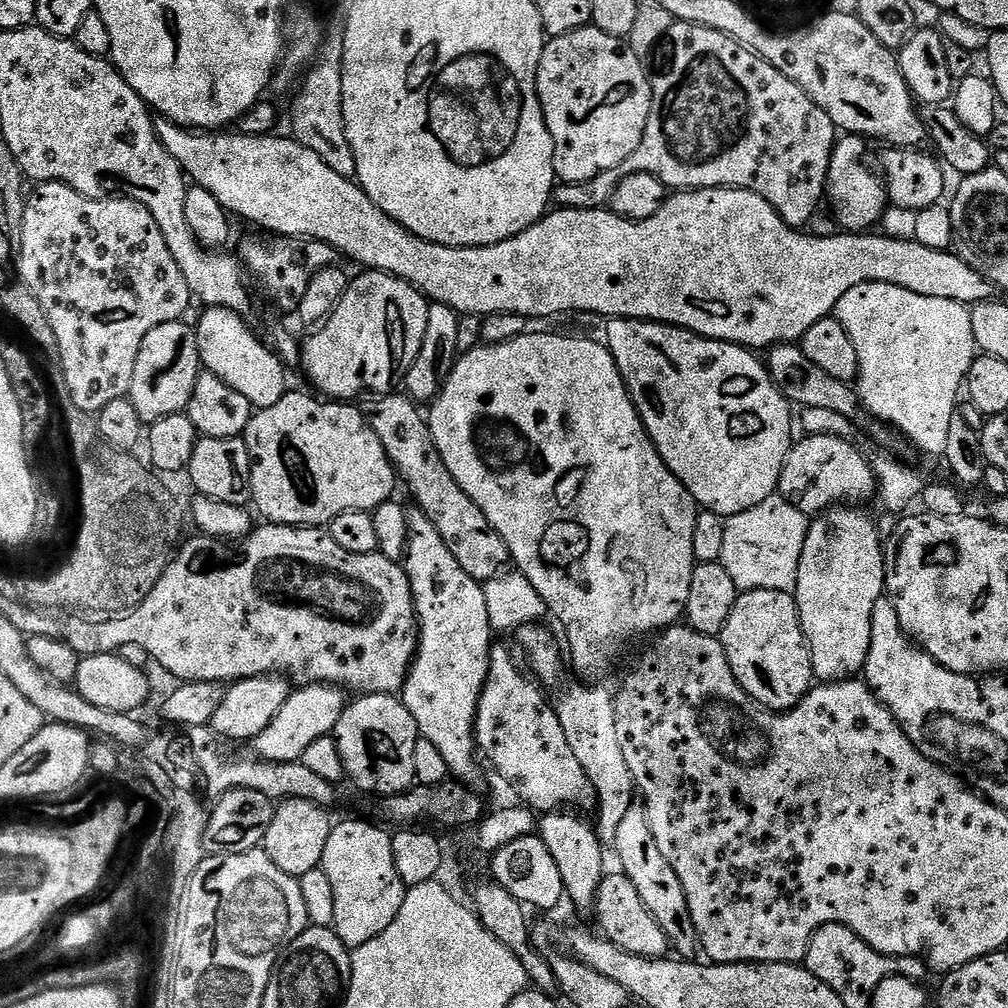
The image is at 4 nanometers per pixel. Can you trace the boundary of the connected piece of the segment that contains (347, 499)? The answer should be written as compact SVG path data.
M289 390L285 392L284 397L278 402L274 402L274 406L259 409L253 415L242 435L242 439L246 442L248 453L252 459L252 499L251 503L256 504L256 508L265 517L265 521L274 524L286 524L289 526L299 526L301 528L314 528L317 526L331 525L334 518L338 518L338 514L343 512L359 512L359 511L375 511L378 505L384 504L386 501L393 499L394 490L398 488L398 477L395 468L391 464L391 460L382 446L382 442L378 439L378 434L374 434L374 430L368 425L367 415L363 411L360 412L352 402L321 402L315 395L307 396L304 392L295 392Z

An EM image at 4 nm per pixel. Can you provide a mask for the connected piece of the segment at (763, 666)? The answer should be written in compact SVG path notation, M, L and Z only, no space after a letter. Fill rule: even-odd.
M754 590L741 592L736 600L734 610L718 637L726 650L726 658L730 662L730 670L734 670L734 678L746 690L750 699L756 701L770 712L788 712L796 707L808 695L814 684L812 659L808 649L808 639L800 625L800 615L796 609L796 598L791 592L778 590Z

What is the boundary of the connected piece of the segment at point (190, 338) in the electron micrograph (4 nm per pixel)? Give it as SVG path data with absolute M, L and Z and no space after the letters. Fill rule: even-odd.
M184 320L154 326L138 350L138 362L134 362L134 382L130 382L127 394L131 411L136 411L145 425L184 412L201 373L195 327Z

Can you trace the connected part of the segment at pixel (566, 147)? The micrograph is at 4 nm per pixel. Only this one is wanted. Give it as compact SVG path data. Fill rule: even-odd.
M595 26L551 37L545 43L538 62L536 93L550 138L554 138L554 170L561 185L588 184L599 176L600 179L607 177L614 166L626 162L626 158L638 150L638 142L642 142L642 134L650 118L652 81L645 61L636 56L621 37L611 36Z

